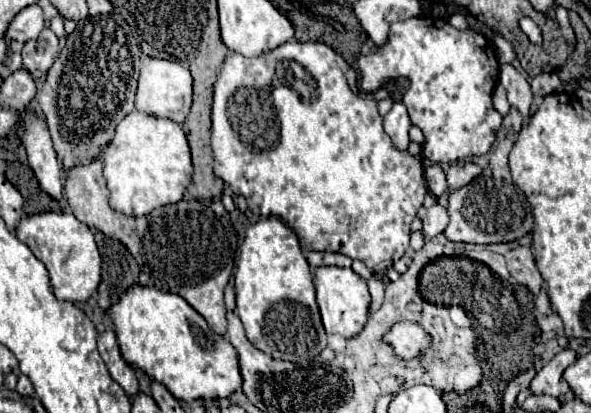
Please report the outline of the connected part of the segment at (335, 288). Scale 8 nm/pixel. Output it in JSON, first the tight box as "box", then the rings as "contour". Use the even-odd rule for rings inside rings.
{"box":[313,266,371,338],"contour":[[[321,266],[313,272],[313,284],[317,290],[317,306],[327,334],[341,334],[345,338],[351,338],[361,332],[367,322],[367,308],[371,302],[365,280],[359,278],[351,268]]]}

